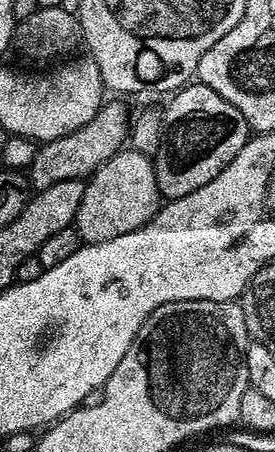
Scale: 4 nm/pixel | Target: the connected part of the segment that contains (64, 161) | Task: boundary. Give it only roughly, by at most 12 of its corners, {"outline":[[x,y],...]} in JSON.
{"outline":[[105,101],[85,126],[43,141],[28,169],[34,192],[89,178],[121,151],[132,118]]}

